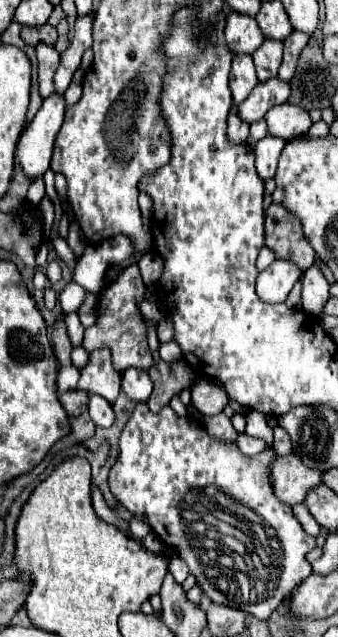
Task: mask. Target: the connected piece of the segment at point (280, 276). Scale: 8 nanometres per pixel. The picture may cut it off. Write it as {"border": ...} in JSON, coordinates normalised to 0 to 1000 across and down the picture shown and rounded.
{"border":[[[817,407],[799,419],[763,429],[757,460],[787,476],[840,476],[893,425],[864,410]]]}

